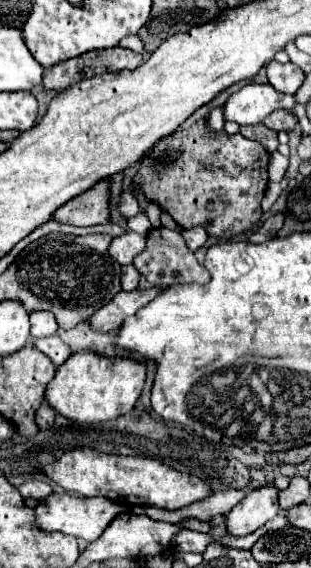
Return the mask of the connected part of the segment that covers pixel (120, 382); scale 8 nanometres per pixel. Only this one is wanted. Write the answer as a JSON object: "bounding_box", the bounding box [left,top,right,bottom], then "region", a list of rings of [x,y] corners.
{"bounding_box":[46,352,146,424],"region":[[[94,352],[72,354],[46,386],[46,402],[60,416],[78,424],[98,424],[130,412],[142,392],[146,366],[124,358],[102,358]]]}

